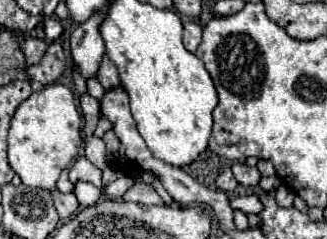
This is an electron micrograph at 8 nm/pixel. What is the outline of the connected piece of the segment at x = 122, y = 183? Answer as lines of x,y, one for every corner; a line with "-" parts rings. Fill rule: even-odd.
124,174
124,176
120,176
118,180
114,180
112,184
108,184
108,186
104,188
104,196
112,198
112,200
120,200
122,194
124,194
128,188
132,188
132,184
134,184
134,178
128,176
128,174

